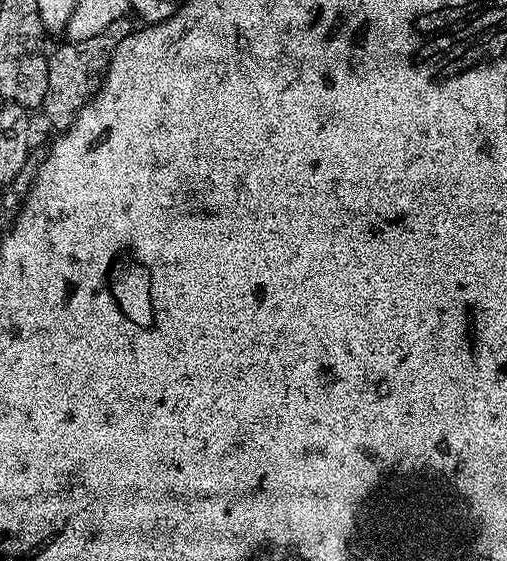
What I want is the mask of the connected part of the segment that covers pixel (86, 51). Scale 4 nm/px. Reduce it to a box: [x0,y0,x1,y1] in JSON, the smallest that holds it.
[41,19,133,130]

